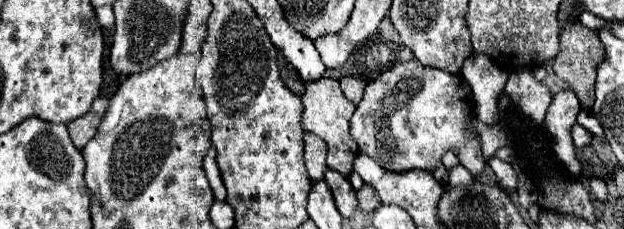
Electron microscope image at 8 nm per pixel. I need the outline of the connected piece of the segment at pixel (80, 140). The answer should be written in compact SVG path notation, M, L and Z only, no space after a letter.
M96 97L94 103L92 103L92 109L86 115L82 115L82 117L78 117L78 119L74 119L74 121L68 123L70 139L72 139L72 143L78 149L82 149L94 137L100 121L102 121L102 117L106 113L106 107L108 107L108 99Z

